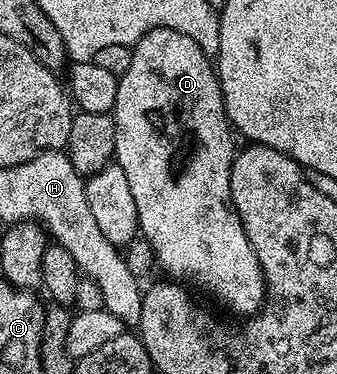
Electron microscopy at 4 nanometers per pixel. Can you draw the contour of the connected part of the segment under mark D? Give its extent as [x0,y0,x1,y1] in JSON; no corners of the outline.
[113,29,267,315]

